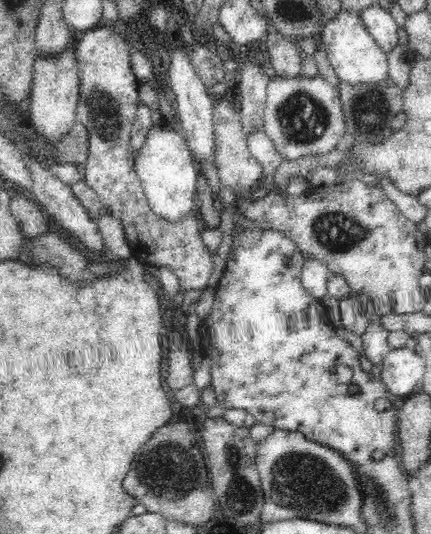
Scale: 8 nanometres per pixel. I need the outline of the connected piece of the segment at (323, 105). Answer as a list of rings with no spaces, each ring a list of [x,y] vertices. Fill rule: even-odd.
[[[320,74],[313,78],[275,75],[269,79],[263,120],[264,131],[284,161],[305,158],[309,154],[327,154],[342,144],[341,138],[346,132],[344,106],[338,90]]]

